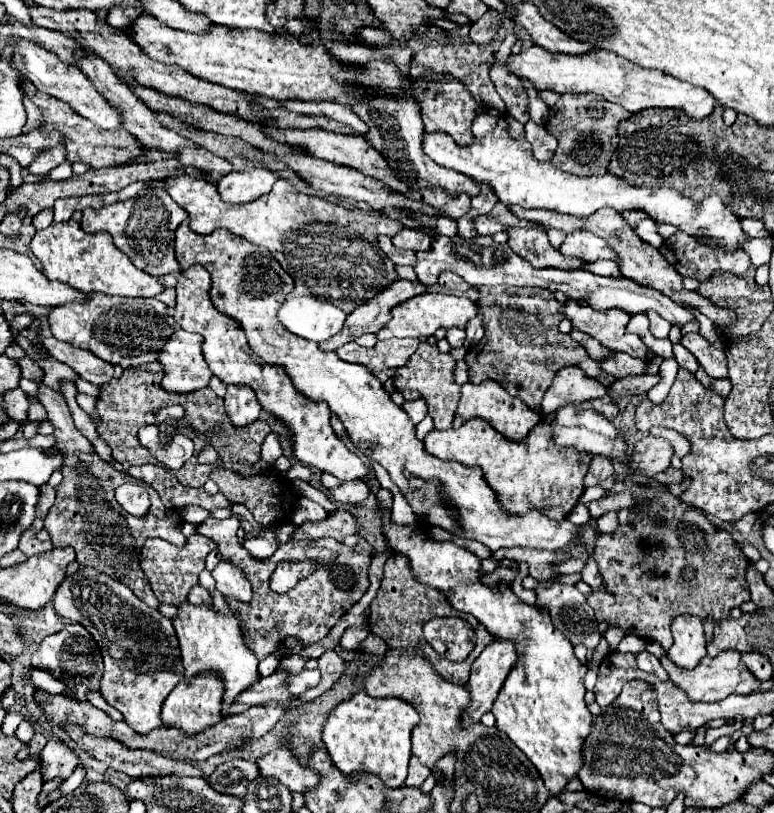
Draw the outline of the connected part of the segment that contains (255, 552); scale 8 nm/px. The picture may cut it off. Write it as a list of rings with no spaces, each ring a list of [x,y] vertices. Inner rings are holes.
[[[263,528],[255,538],[249,538],[243,544],[251,556],[255,556],[257,560],[265,560],[269,554],[275,554],[277,550],[277,540],[273,536],[271,528]]]

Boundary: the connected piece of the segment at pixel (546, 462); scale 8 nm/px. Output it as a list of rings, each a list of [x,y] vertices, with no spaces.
[[[471,418],[467,424],[463,424],[457,430],[455,428],[431,430],[427,434],[427,438],[423,438],[423,442],[425,442],[425,450],[429,454],[437,456],[439,460],[455,460],[455,462],[467,464],[467,466],[481,466],[487,484],[499,494],[499,500],[501,500],[503,508],[507,508],[507,512],[525,514],[529,508],[539,508],[547,516],[551,516],[553,520],[563,520],[575,508],[581,494],[583,494],[583,490],[585,490],[583,476],[587,474],[591,456],[575,452],[573,448],[555,446],[555,442],[551,438],[549,422],[551,422],[549,418],[543,418],[529,432],[529,436],[523,438],[523,442],[515,442],[515,440],[507,440],[505,436],[499,436],[499,432],[495,432],[495,428],[491,428],[483,418]]]

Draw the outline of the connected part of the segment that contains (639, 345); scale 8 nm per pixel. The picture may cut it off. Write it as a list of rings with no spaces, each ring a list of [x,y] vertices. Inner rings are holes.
[[[575,300],[563,306],[563,314],[573,322],[575,328],[587,332],[595,340],[599,340],[605,348],[613,352],[627,352],[639,360],[649,360],[649,348],[639,340],[639,336],[629,334],[625,330],[629,322],[629,314],[621,308],[611,308],[597,312],[587,306],[579,306]]]

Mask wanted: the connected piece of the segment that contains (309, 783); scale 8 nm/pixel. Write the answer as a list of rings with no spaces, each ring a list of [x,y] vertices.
[[[281,740],[269,754],[263,754],[257,760],[259,772],[265,778],[275,778],[291,792],[311,792],[319,784],[319,774],[307,764],[299,762],[299,756],[291,740]]]

